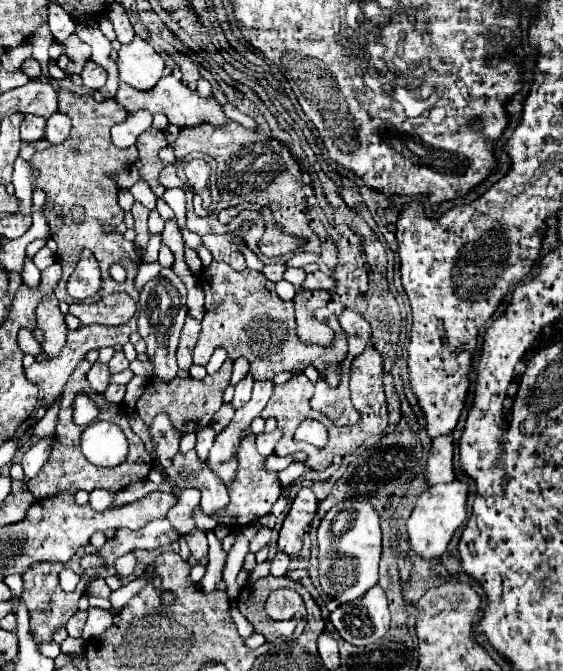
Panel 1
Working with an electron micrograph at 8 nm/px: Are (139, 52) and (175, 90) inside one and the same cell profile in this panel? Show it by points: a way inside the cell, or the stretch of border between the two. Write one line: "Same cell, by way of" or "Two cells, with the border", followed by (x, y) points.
Two cells, with the border (121, 83), (126, 83), (134, 88), (146, 91), (153, 88), (160, 81), (160, 78), (163, 77)

